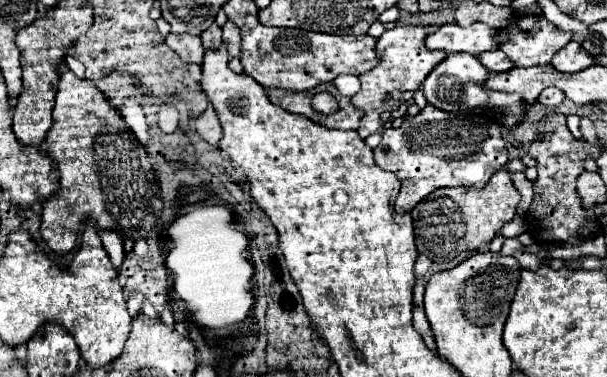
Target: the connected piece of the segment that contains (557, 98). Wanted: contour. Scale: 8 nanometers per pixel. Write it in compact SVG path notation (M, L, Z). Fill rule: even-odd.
M545 88L541 94L539 94L539 102L547 108L555 108L559 106L561 102L565 100L565 94L559 90L559 88Z

